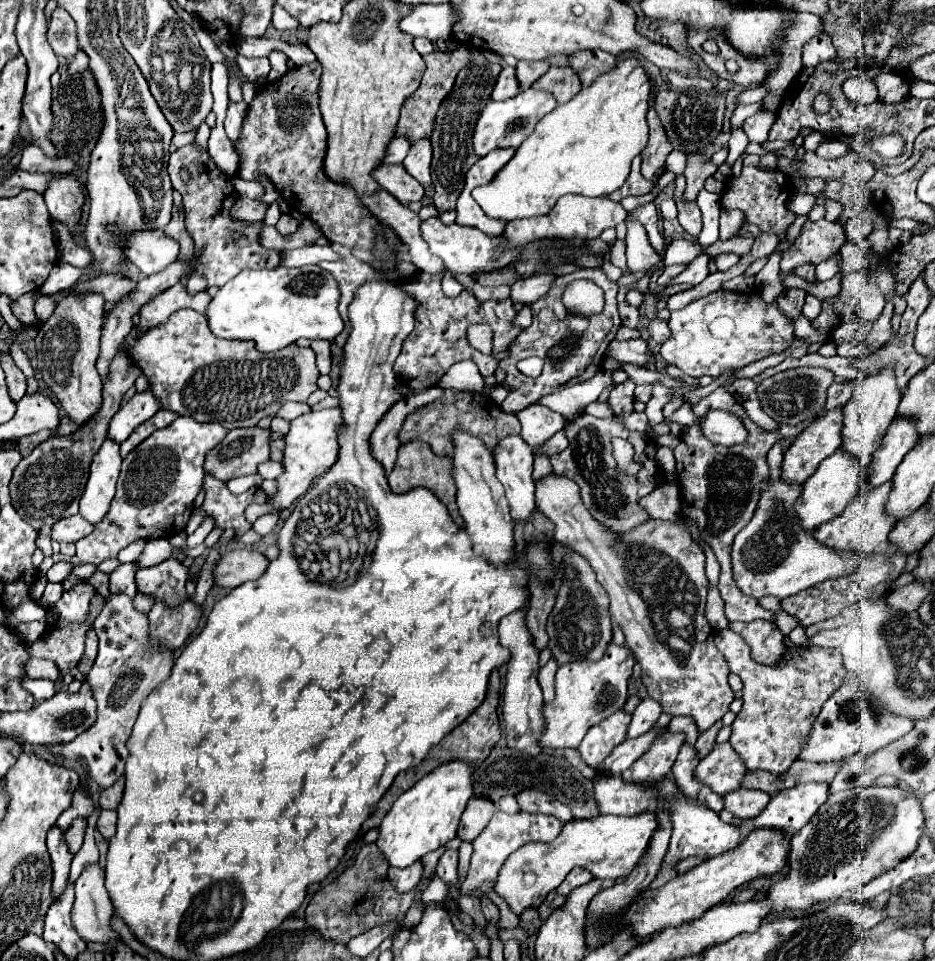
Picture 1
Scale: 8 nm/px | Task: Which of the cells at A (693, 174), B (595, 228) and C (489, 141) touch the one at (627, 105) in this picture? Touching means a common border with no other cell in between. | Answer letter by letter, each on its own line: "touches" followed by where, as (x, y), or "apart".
A: apart
B: touches (555, 203)
C: touches (536, 124)

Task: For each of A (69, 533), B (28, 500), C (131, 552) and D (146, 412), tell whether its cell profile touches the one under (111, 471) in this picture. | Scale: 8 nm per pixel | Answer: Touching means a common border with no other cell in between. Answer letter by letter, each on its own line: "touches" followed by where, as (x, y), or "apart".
A: touches (85, 519)
B: touches (89, 475)
C: apart
D: touches (113, 441)

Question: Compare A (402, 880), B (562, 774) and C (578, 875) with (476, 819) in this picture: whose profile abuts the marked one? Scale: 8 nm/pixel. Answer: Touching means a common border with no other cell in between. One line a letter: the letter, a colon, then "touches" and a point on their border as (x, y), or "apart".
A: apart
B: touches (486, 798)
C: apart

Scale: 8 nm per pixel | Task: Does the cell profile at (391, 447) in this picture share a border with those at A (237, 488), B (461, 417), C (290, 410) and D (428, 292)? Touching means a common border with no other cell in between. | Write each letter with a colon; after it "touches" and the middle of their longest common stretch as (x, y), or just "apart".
A: apart
B: touches (413, 413)
C: apart
D: touches (424, 390)

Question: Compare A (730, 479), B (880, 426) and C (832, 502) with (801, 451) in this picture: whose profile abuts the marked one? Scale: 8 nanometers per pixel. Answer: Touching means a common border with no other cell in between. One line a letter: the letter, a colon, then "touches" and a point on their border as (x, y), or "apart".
A: touches (802, 430)
B: touches (842, 427)
C: touches (818, 466)

